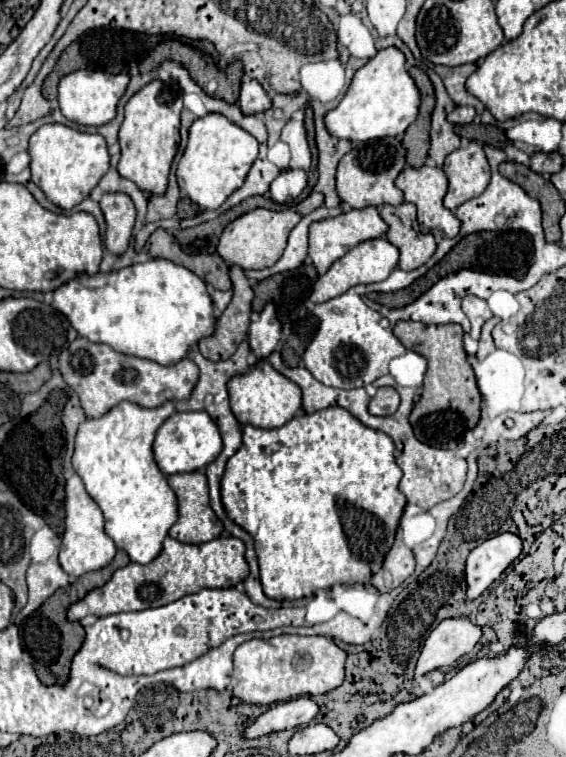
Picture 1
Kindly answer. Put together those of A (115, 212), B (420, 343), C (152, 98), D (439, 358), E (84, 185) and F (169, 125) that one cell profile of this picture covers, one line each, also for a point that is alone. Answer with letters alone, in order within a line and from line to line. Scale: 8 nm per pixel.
A
B D
C F
E

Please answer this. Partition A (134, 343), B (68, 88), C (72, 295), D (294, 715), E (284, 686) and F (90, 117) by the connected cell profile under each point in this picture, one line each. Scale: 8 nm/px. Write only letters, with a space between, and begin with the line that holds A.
A C
B F
D
E

